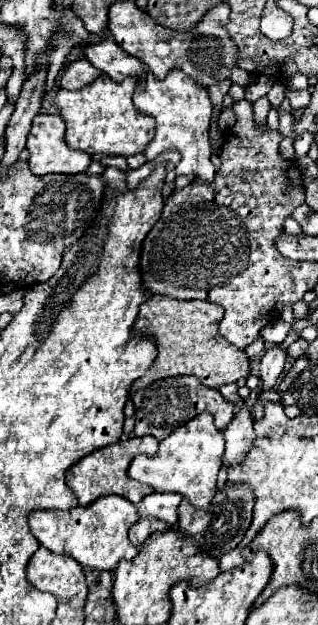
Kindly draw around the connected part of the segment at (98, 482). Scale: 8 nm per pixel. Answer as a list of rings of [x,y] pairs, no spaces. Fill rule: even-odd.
[[[133,437],[133,439],[127,439],[127,441],[119,441],[119,443],[113,443],[113,445],[107,445],[105,449],[99,449],[87,457],[83,457],[79,463],[75,463],[69,471],[67,471],[67,485],[69,489],[77,495],[79,499],[79,505],[91,505],[97,497],[101,495],[121,495],[125,499],[129,499],[133,505],[137,505],[145,495],[153,493],[155,489],[149,487],[149,485],[141,485],[133,479],[127,477],[127,469],[129,469],[129,463],[135,455],[139,453],[145,453],[145,455],[155,455],[157,453],[157,439],[153,437]]]

